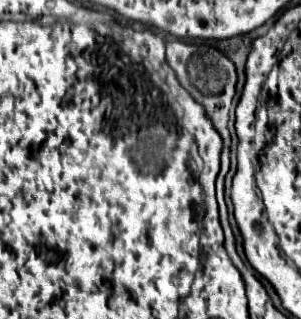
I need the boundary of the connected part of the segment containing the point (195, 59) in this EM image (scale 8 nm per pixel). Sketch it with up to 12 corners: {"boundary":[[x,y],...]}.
{"boundary":[[167,42],[167,64],[223,138],[217,176],[227,212],[235,66],[213,46]]}

